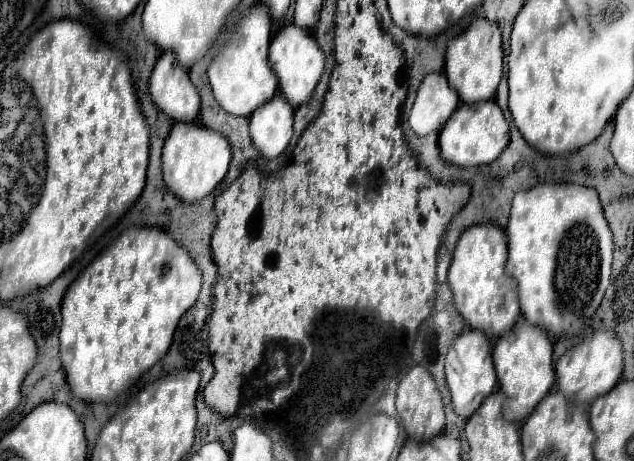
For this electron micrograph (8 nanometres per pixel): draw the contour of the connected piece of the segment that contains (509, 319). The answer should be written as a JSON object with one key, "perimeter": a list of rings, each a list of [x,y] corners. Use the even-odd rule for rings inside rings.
{"perimeter":[[[494,224],[470,226],[458,240],[452,256],[452,266],[448,270],[448,284],[454,294],[454,304],[460,316],[486,336],[504,336],[512,330],[520,316],[520,306],[514,292],[514,280],[502,274],[508,258],[506,234]],[[504,276],[504,282],[502,282]]]}

